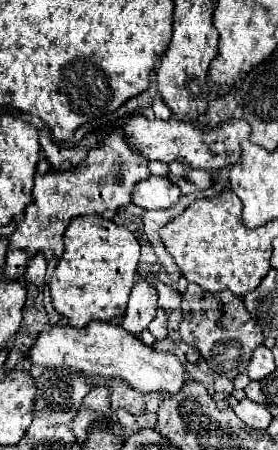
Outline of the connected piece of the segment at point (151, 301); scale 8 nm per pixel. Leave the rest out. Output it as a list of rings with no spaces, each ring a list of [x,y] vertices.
[[[137,279],[129,297],[127,313],[119,321],[119,325],[127,329],[131,335],[139,337],[139,333],[145,331],[147,325],[153,321],[155,311],[157,311],[157,291],[151,285]]]

